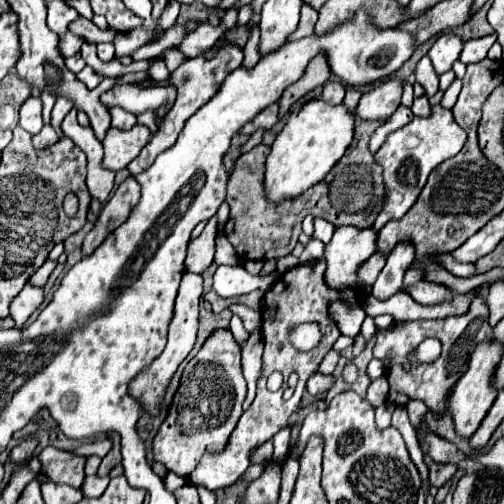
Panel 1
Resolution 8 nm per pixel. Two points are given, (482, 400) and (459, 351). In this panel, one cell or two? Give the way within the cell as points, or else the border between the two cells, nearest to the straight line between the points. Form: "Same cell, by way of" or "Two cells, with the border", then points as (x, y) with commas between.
Two cells, with the border (448, 392), (451, 391), (451, 387), (455, 385), (456, 380), (459, 380), (459, 377), (467, 371), (469, 359), (473, 351), (485, 340)

